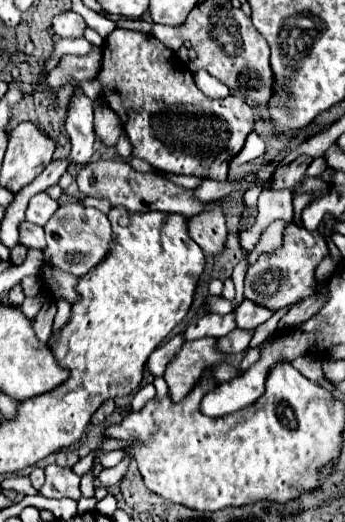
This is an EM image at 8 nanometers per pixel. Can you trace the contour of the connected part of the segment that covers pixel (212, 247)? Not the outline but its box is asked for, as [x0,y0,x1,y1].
[189,209,227,257]

